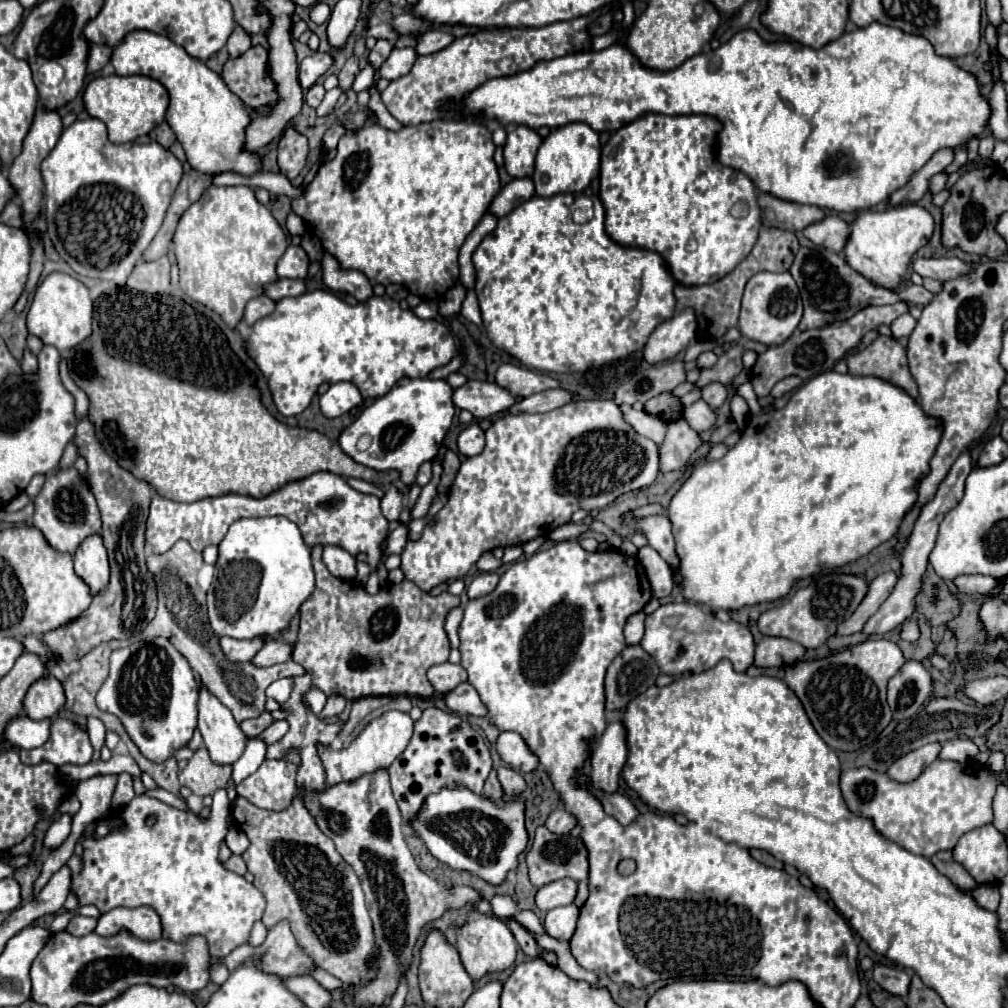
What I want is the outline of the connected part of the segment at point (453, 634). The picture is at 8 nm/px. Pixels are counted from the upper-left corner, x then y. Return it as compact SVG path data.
M458 606L446 618L446 632L448 632L448 638L450 638L452 648L458 648L458 644L460 644L458 642L458 626L460 626L460 622L462 622L462 608Z

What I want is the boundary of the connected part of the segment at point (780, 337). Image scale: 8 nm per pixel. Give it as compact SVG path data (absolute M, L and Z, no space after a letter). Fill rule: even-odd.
M758 272L746 282L738 320L742 336L754 342L762 342L766 346L778 346L792 336L792 332L798 328L800 318L802 318L802 300L790 272L778 272L778 274Z

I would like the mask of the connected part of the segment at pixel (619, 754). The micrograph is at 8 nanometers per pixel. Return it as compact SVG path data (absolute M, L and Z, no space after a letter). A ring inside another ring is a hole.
M622 720L610 722L604 734L596 742L592 754L592 782L604 792L616 792L620 772L626 764L628 746L626 746L626 728Z

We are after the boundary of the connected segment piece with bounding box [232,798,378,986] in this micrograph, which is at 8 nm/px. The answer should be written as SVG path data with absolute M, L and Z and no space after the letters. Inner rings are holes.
M236 798L232 816L250 838L244 862L248 872L254 874L254 886L266 898L262 916L266 928L286 918L306 954L346 986L366 986L376 978L376 970L368 964L378 958L378 950L360 880L344 858L340 858L334 842L318 830L304 802L296 798L288 810L272 812L254 808L244 798Z

